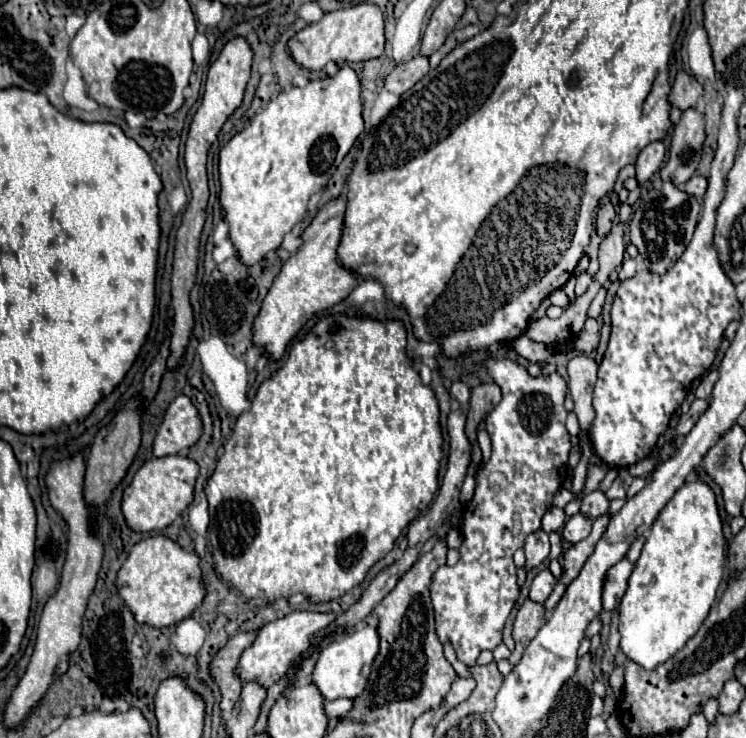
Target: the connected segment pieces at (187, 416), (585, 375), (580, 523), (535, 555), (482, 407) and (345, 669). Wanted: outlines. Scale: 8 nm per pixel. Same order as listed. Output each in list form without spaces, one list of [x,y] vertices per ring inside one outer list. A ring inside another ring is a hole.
[[[177,396],[165,410],[163,422],[153,442],[153,456],[179,454],[193,446],[201,436],[201,420],[197,408],[187,396]]]
[[[579,354],[569,360],[567,374],[569,374],[567,386],[575,402],[573,412],[579,418],[581,430],[587,430],[595,418],[591,400],[593,400],[593,386],[597,382],[597,362],[585,354]]]
[[[577,512],[577,514],[573,514],[573,516],[565,522],[565,526],[563,526],[563,538],[565,538],[567,542],[571,542],[571,544],[577,544],[577,542],[585,540],[585,536],[589,536],[591,524],[593,524],[591,518],[587,518],[585,514]]]
[[[535,530],[525,540],[525,556],[527,556],[527,570],[539,566],[549,556],[549,534],[545,530]]]
[[[479,384],[477,388],[471,390],[465,432],[467,432],[467,438],[473,446],[473,460],[481,460],[479,444],[477,444],[477,426],[499,404],[499,400],[501,400],[501,390],[497,384]]]
[[[361,626],[353,634],[335,638],[329,646],[325,646],[319,652],[311,680],[319,688],[325,700],[337,700],[337,698],[353,700],[365,690],[365,680],[369,678],[373,656],[377,656],[377,628]]]

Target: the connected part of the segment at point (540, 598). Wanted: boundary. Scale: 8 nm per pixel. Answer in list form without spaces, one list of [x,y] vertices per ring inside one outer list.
[[[545,568],[545,570],[541,570],[535,578],[533,578],[533,582],[531,582],[531,592],[529,592],[529,598],[533,600],[533,602],[545,602],[547,600],[547,596],[553,592],[553,586],[557,584],[557,580],[555,580],[555,576]]]

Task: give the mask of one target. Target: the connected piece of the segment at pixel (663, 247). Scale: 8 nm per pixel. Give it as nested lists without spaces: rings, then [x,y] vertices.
[[[655,180],[653,198],[639,198],[633,208],[635,214],[633,220],[629,220],[631,242],[639,248],[639,254],[651,272],[665,274],[679,260],[679,256],[691,242],[693,230],[697,226],[697,214],[701,208],[699,200],[679,190],[673,182]]]

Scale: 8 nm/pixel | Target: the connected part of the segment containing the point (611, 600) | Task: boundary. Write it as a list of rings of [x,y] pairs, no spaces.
[[[627,558],[619,560],[615,566],[607,570],[607,576],[603,582],[603,608],[605,610],[615,610],[619,606],[631,572],[633,572],[633,564]]]

